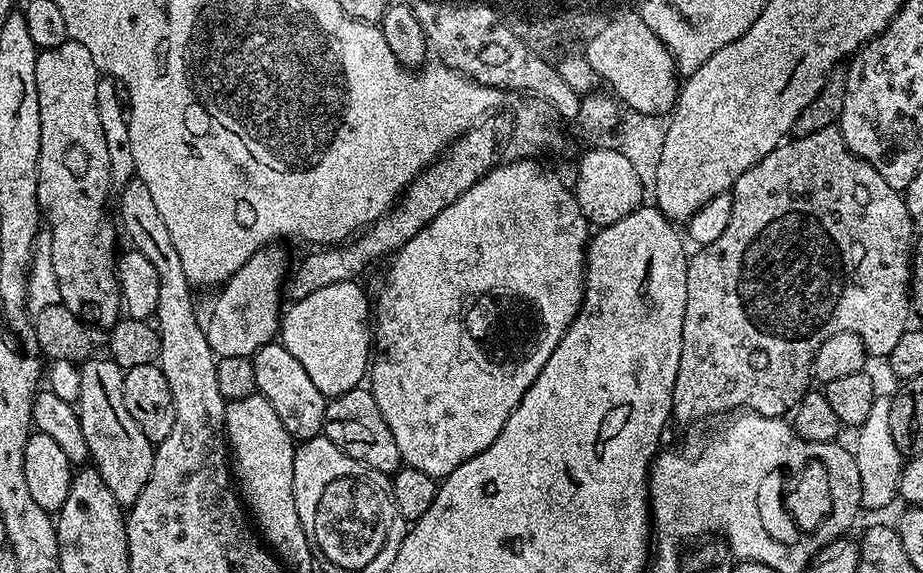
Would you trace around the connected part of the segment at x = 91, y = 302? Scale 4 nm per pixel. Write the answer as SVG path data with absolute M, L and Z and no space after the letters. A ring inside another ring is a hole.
M66 42L62 46L54 46L53 48L43 49L37 55L36 58L36 81L38 82L38 114L40 115L40 130L42 132L42 140L40 142L40 153L38 154L38 202L40 203L40 211L42 213L43 223L46 225L46 232L52 235L52 272L56 275L56 288L60 291L60 296L58 296L59 303L63 304L64 309L69 312L72 316L77 318L85 318L84 316L92 316L92 320L97 324L98 327L104 328L103 330L111 329L112 325L116 323L117 320L121 319L122 316L122 305L120 302L120 283L116 277L116 265L118 263L118 247L116 248L116 232L118 236L118 228L115 223L112 224L108 221L108 212L104 209L104 206L108 202L108 188L112 184L112 179L110 178L110 154L106 154L106 138L102 138L102 122L98 122L98 98L96 97L96 83L102 79L101 73L94 66L94 58L90 58L90 50L86 50L86 46L77 44L75 42Z

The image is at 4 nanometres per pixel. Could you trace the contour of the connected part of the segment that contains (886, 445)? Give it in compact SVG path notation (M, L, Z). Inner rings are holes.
M878 394L874 398L874 407L866 422L855 433L856 448L854 455L858 466L858 478L860 479L860 507L872 512L880 512L888 508L892 503L897 503L900 494L900 479L904 473L906 457L899 452L894 444L894 437L890 428L890 412L893 397Z

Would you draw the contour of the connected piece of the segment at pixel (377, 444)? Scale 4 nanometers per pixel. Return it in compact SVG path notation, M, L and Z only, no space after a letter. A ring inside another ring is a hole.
M367 387L346 390L346 394L331 397L325 403L322 434L330 438L338 450L374 470L394 474L402 467L398 442L394 442L394 434L390 434L390 426L386 426L374 394Z

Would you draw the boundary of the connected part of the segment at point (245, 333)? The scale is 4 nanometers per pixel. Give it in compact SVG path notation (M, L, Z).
M272 242L258 249L238 271L224 281L212 313L206 316L206 331L212 351L221 356L255 356L258 349L277 339L282 319L282 293L290 271L287 247Z

